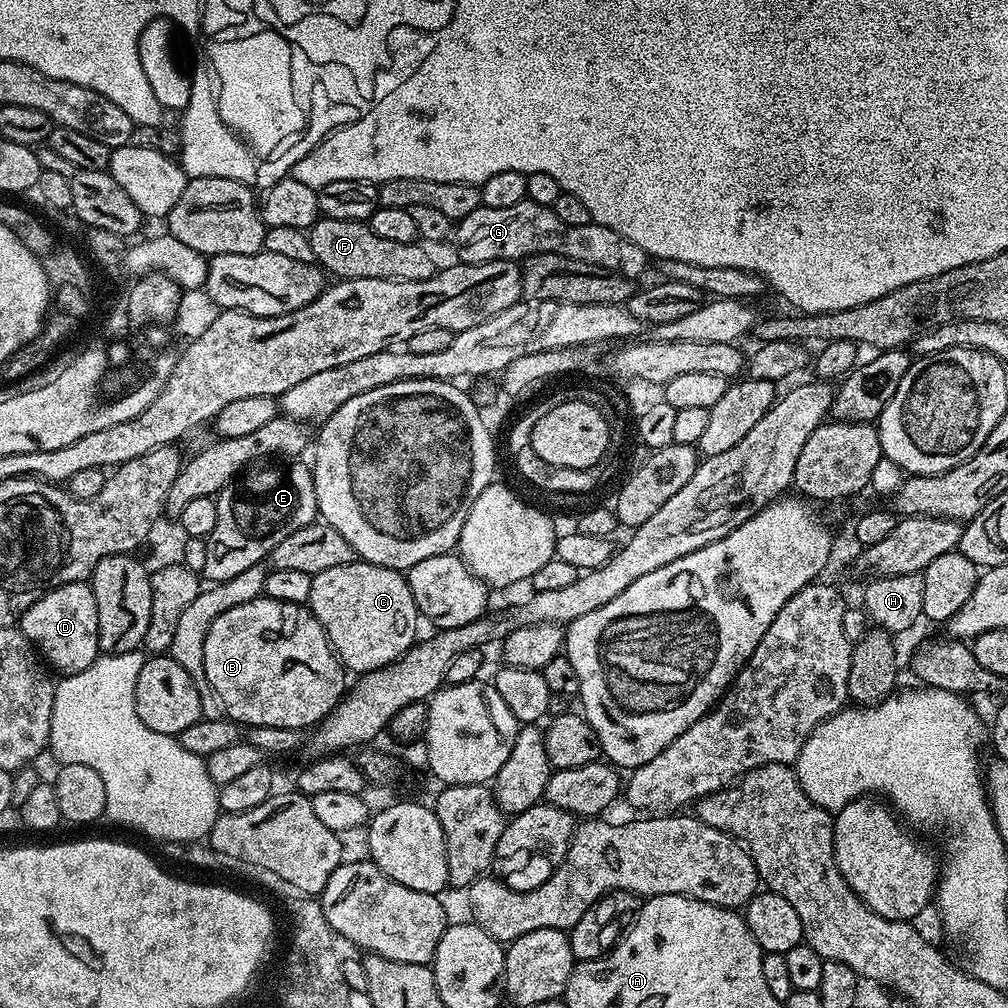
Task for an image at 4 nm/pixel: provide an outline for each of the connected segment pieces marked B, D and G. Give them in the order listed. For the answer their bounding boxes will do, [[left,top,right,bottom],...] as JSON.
[[206,598,342,730],[18,583,101,674],[454,198,650,282]]

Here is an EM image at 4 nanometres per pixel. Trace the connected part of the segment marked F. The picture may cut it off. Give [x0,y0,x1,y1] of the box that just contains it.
[307,216,438,282]

